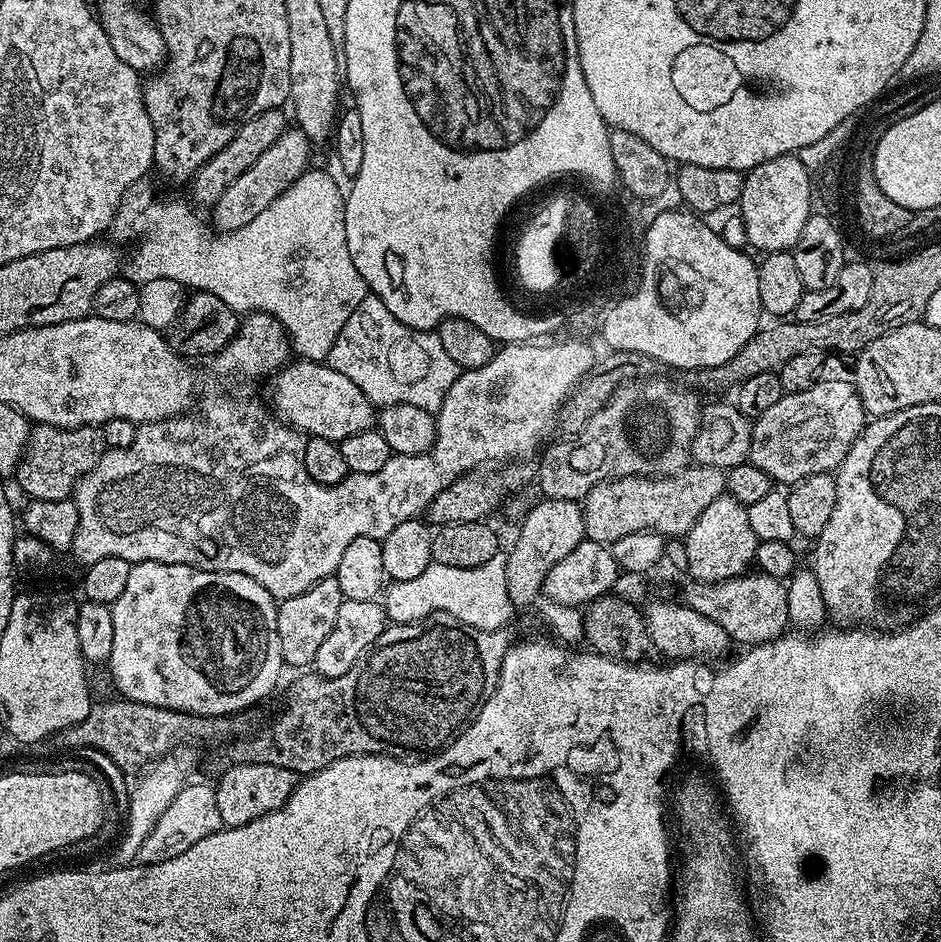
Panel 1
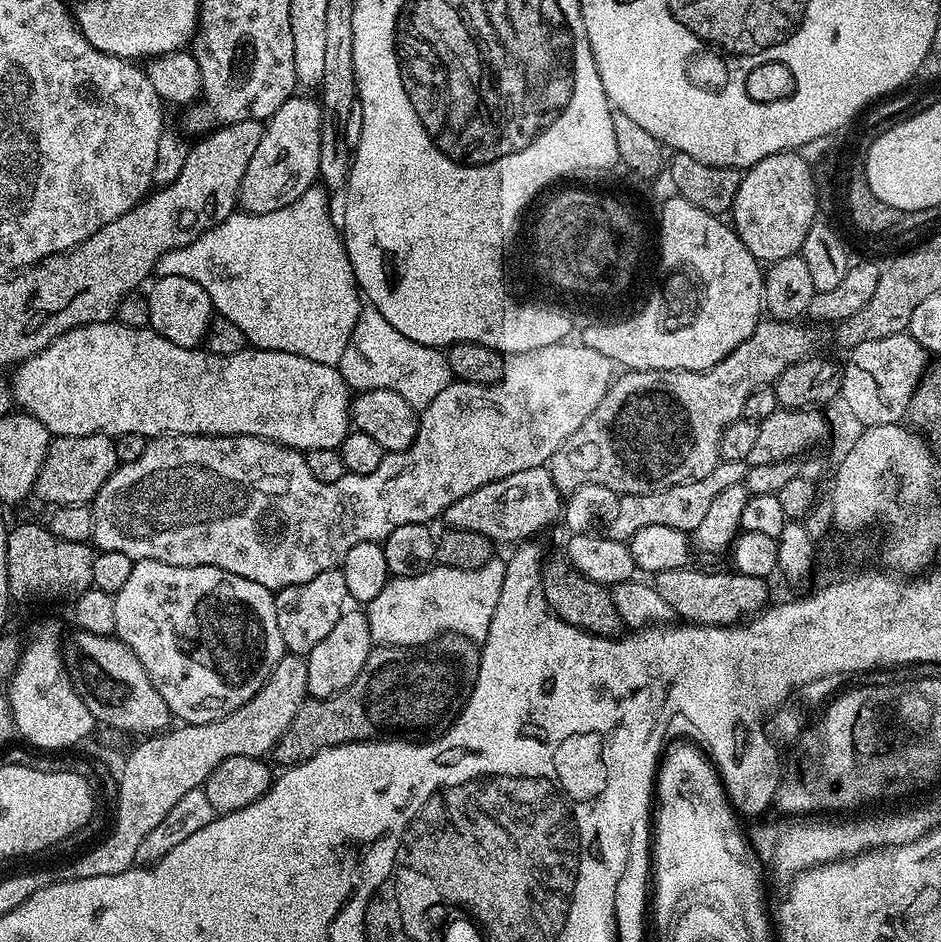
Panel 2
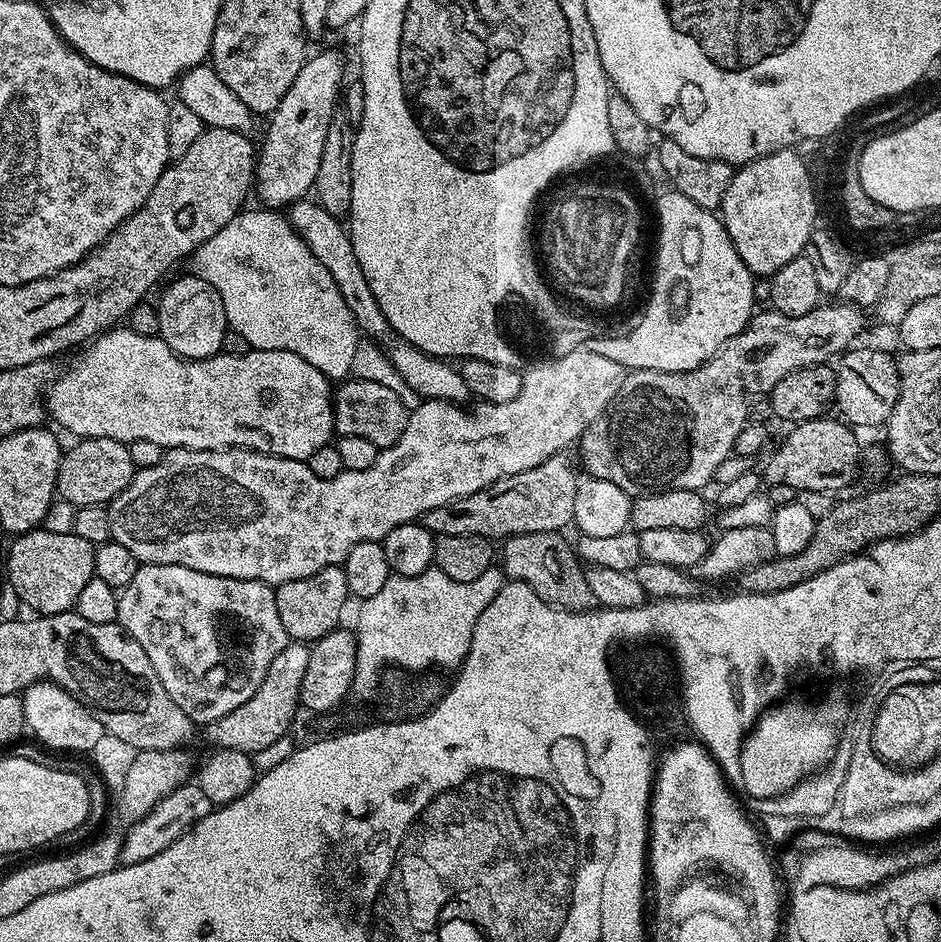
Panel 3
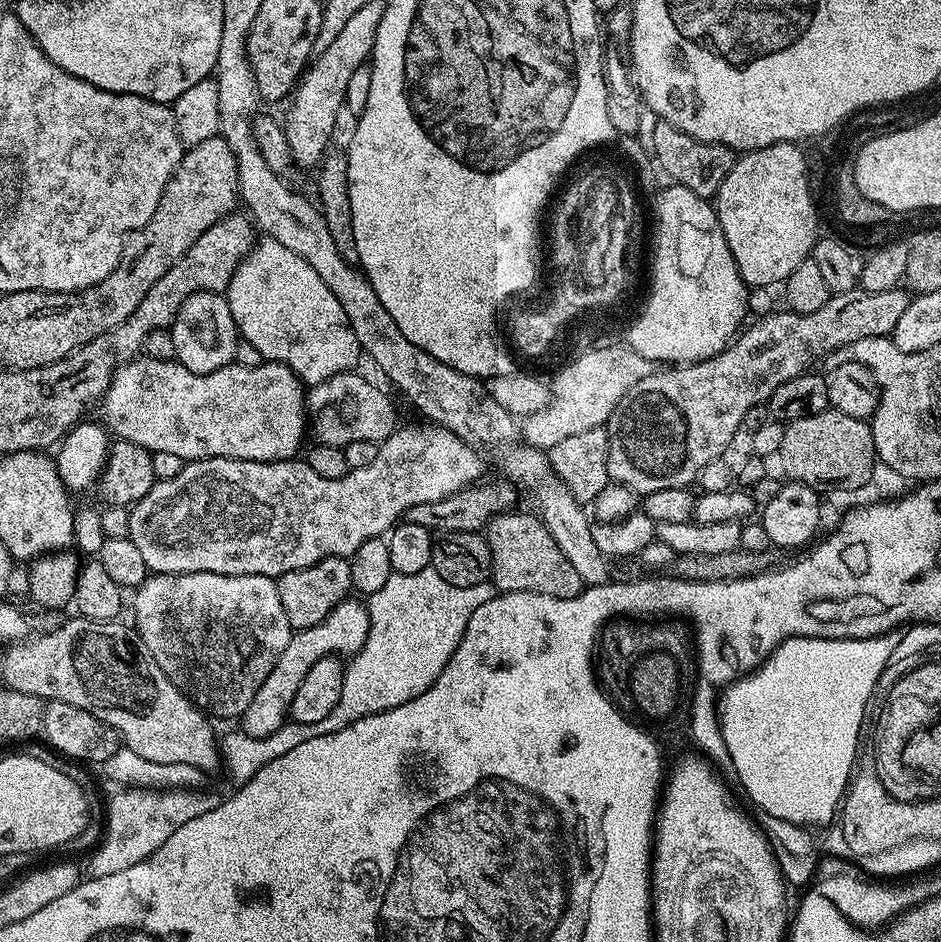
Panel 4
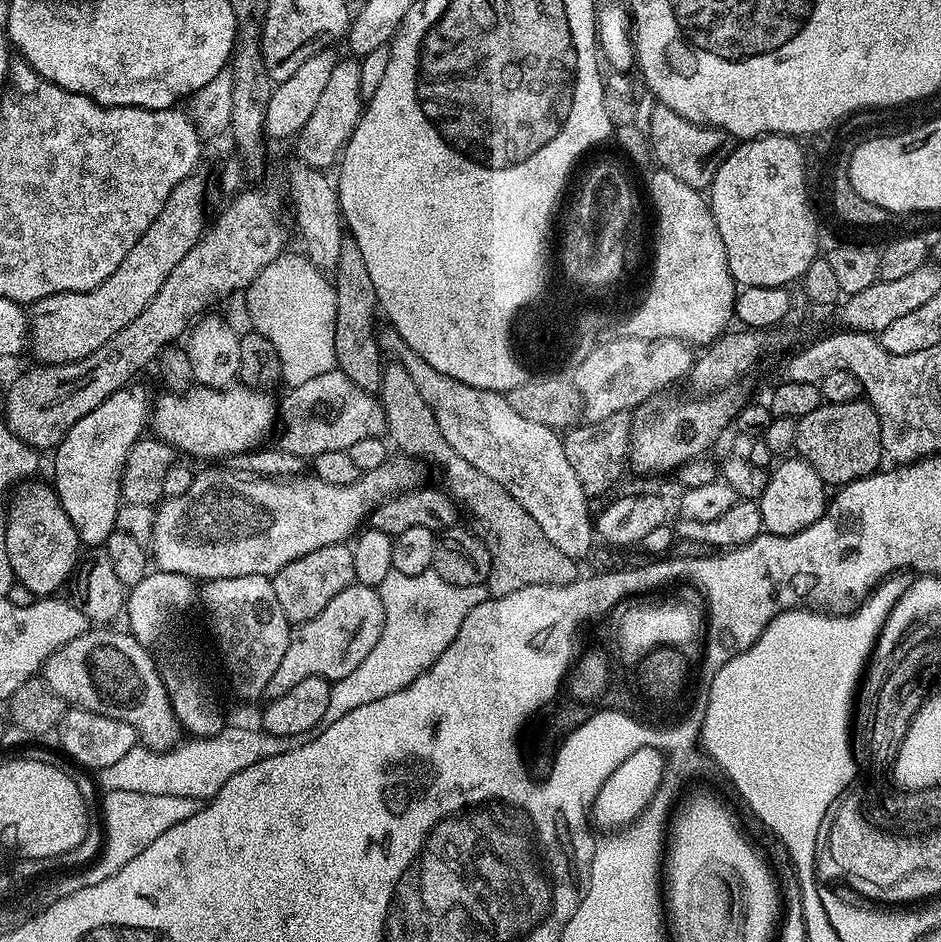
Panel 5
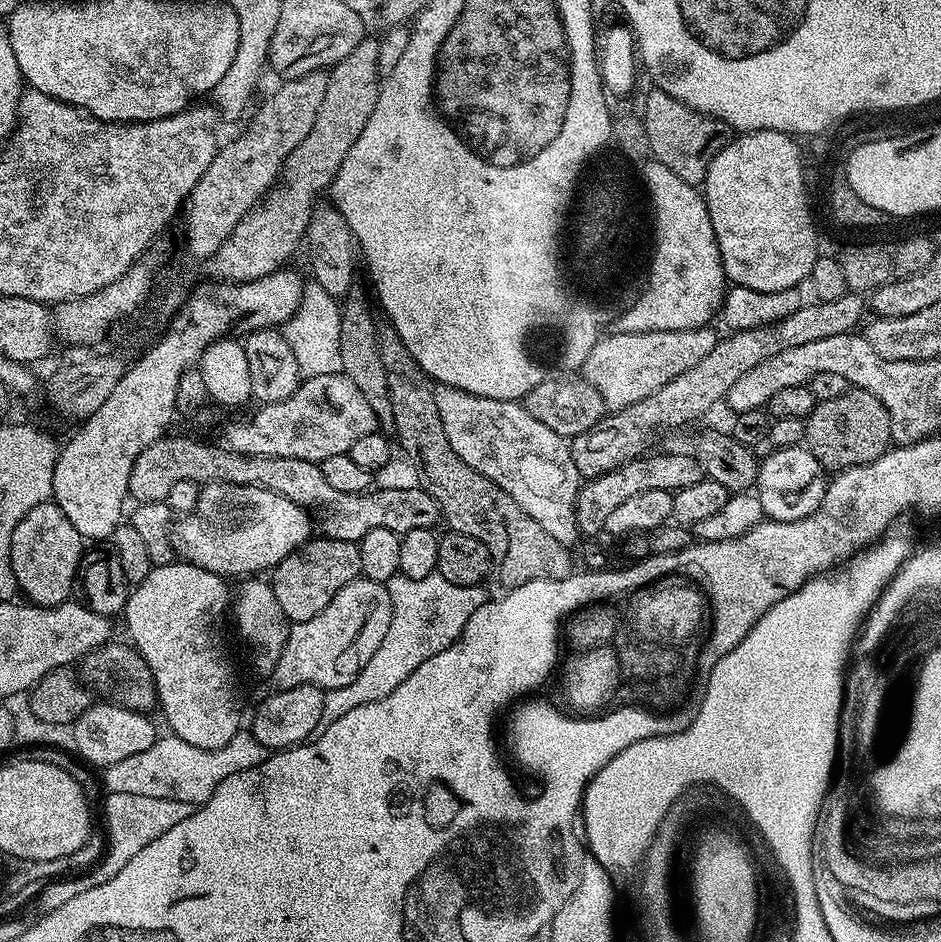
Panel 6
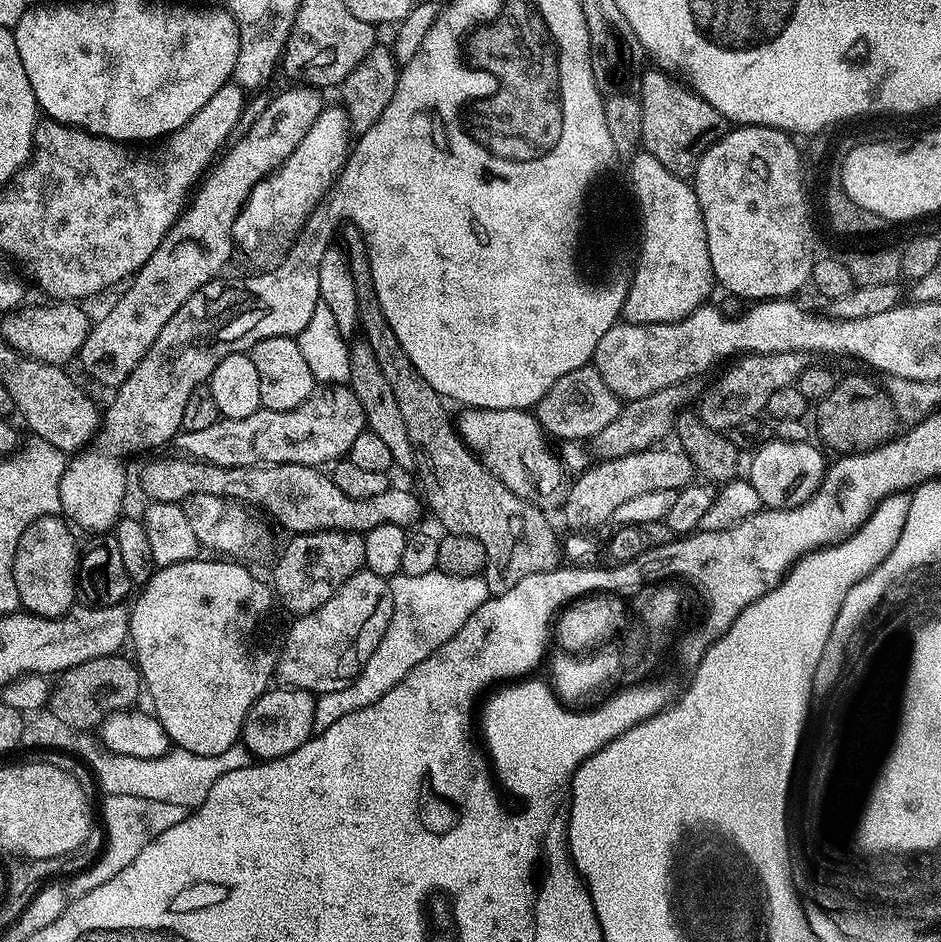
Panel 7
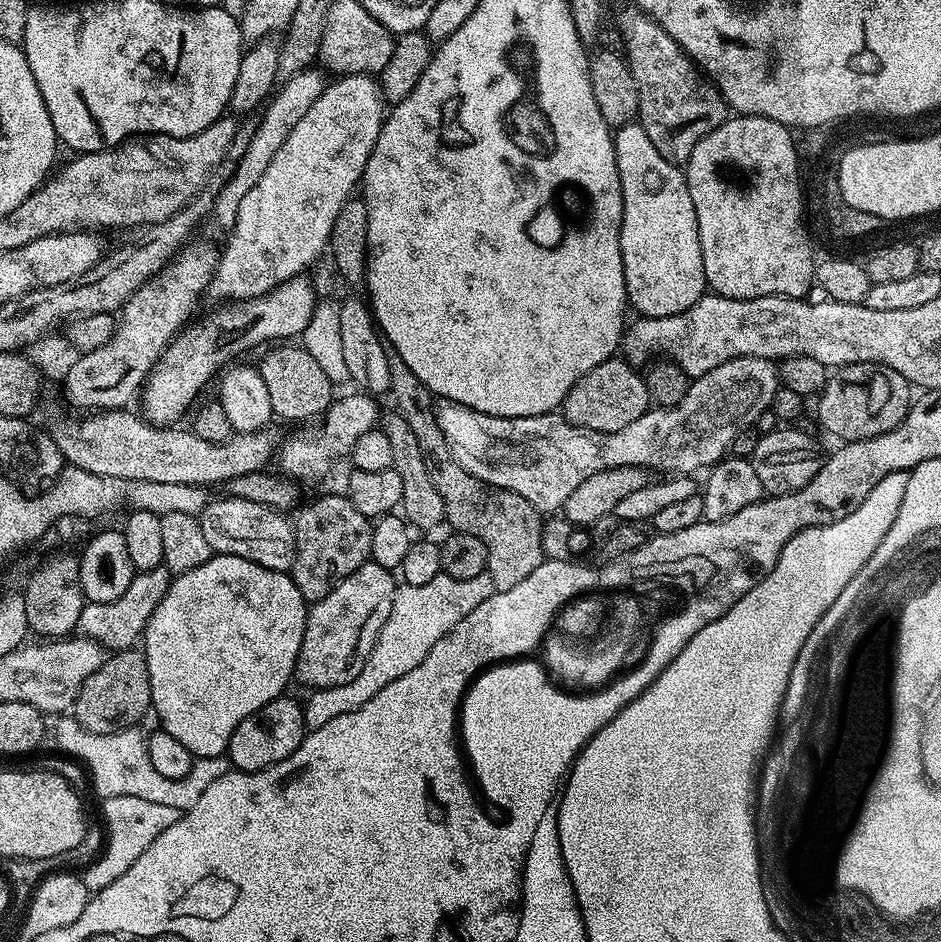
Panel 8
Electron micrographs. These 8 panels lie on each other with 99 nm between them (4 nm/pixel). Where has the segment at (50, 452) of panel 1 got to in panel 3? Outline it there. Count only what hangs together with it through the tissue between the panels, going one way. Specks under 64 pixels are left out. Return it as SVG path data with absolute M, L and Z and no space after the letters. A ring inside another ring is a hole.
M84 438L72 449L65 451L60 458L56 496L76 508L91 504L107 505L132 481L138 469L130 458L128 445L114 438Z

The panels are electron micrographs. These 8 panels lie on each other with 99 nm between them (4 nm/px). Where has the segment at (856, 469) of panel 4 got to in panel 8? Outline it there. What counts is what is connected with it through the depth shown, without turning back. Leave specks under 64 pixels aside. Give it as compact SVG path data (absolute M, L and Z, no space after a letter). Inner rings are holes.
M870 362L846 364L829 375L816 402L814 416L821 429L825 428L830 435L837 436L840 442L850 440L863 442L866 438L874 438L878 434L885 434L900 427L914 403L914 388L906 378L902 378L902 374L898 374L898 370L890 370L890 366L885 364L871 364Z

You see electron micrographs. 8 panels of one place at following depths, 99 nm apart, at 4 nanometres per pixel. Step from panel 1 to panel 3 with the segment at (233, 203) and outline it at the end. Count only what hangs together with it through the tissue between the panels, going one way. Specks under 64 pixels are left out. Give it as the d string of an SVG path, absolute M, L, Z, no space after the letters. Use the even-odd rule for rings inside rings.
M338 53L311 55L305 59L302 70L298 70L294 86L286 90L286 98L267 117L268 133L264 136L264 145L259 145L254 173L254 196L264 203L261 205L265 209L287 209L313 191L322 145L326 142L326 126L330 126L330 118L338 111L343 80L344 60Z

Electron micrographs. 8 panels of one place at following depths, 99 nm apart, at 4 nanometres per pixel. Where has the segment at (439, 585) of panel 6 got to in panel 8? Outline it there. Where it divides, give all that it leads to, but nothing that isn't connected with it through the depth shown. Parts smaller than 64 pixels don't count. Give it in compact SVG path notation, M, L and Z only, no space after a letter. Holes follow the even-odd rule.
M487 571L478 574L478 578L450 578L441 574L423 586L401 583L390 606L390 618L386 618L374 650L370 650L370 658L366 658L366 666L362 666L362 674L346 682L346 686L315 689L312 697L308 701L305 699L302 704L305 729L326 726L326 722L338 718L338 714L350 714L358 710L358 706L370 702L374 694L387 692L391 684L398 682L398 678L411 676L413 670L428 658L434 642L454 630L454 626L458 626L458 622L462 622L470 610L482 606L482 602L486 602L486 598L495 592L496 587Z

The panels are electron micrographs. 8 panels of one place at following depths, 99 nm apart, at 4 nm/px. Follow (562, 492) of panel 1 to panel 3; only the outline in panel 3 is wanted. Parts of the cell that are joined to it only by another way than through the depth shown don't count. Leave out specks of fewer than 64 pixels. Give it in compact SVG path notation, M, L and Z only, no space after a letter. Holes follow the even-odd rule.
M821 303L810 314L802 314L801 316L787 316L775 310L767 310L768 312L757 311L741 332L734 334L734 338L727 340L706 363L700 364L694 370L686 370L685 372L636 370L631 374L625 375L624 385L620 387L618 394L614 394L614 398L608 403L606 410L585 430L584 435L578 441L580 456L584 459L585 473L589 477L596 477L598 479L605 479L606 482L612 482L615 486L627 492L632 498L639 497L641 494L658 493L665 489L684 489L690 492L704 490L704 487L708 483L713 483L716 480L718 466L722 466L722 462L733 455L738 434L743 430L744 425L749 423L748 411L752 408L753 400L771 393L772 388L778 386L778 382L782 382L782 378L786 378L786 374L790 374L790 370L802 370L802 366L829 363L833 358L839 357L841 354L847 352L849 348L853 347L859 341L856 339L859 338L860 331L864 328L864 316L860 313L863 311L854 304L835 303Z

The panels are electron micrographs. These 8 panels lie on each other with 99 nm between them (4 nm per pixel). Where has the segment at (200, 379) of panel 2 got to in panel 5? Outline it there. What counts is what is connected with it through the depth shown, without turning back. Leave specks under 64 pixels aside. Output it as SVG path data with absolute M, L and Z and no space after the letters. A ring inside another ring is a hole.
M193 386L183 394L165 391L150 408L150 428L154 431L155 439L163 440L177 453L185 452L188 456L201 456L204 462L216 462L219 456L231 458L239 452L251 452L259 449L264 440L272 432L272 427L278 424L278 404L272 401L267 391L243 386L225 388L207 388Z

